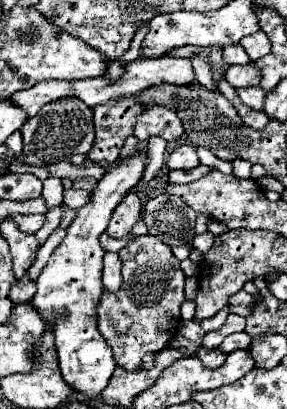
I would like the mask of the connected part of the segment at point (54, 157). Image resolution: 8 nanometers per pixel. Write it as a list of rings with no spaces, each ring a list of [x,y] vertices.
[[[60,98],[42,106],[40,114],[36,114],[36,118],[26,120],[20,132],[24,138],[22,162],[42,166],[60,160],[70,160],[74,154],[88,154],[94,144],[92,108],[88,108],[80,98]]]

